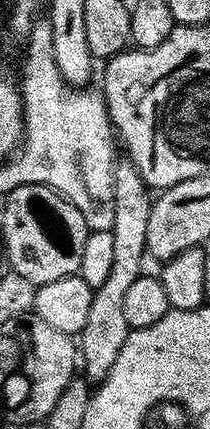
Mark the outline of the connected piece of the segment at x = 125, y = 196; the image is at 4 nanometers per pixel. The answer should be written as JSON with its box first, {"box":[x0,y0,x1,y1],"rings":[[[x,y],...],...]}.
{"box":[79,158,151,385],"rings":[[[121,158],[112,167],[113,187],[111,203],[114,208],[114,222],[111,270],[107,278],[96,288],[91,298],[91,311],[87,314],[87,326],[79,334],[79,356],[83,361],[83,376],[90,385],[100,385],[112,372],[115,360],[119,358],[119,350],[123,350],[123,342],[127,342],[130,326],[123,314],[123,298],[127,289],[135,283],[135,278],[143,274],[141,268],[147,261],[147,224],[151,218],[151,192],[141,172],[133,161]]]}

